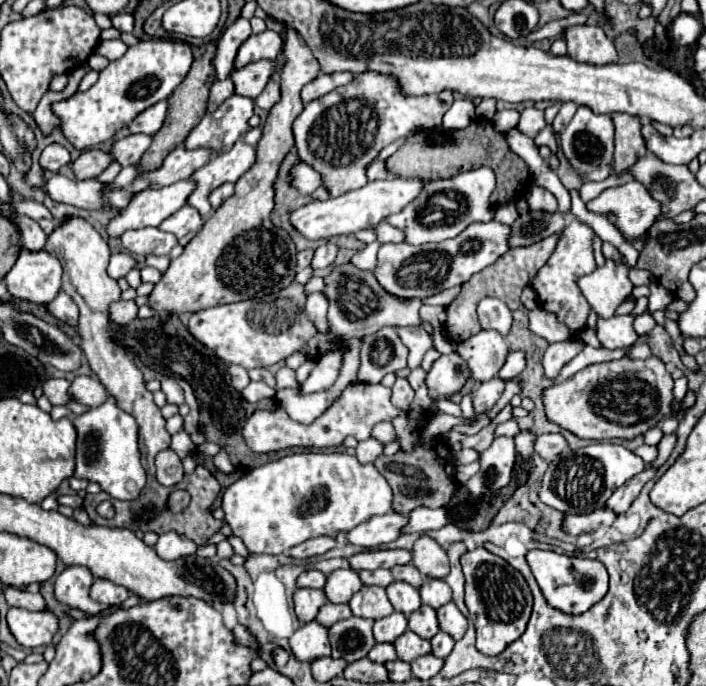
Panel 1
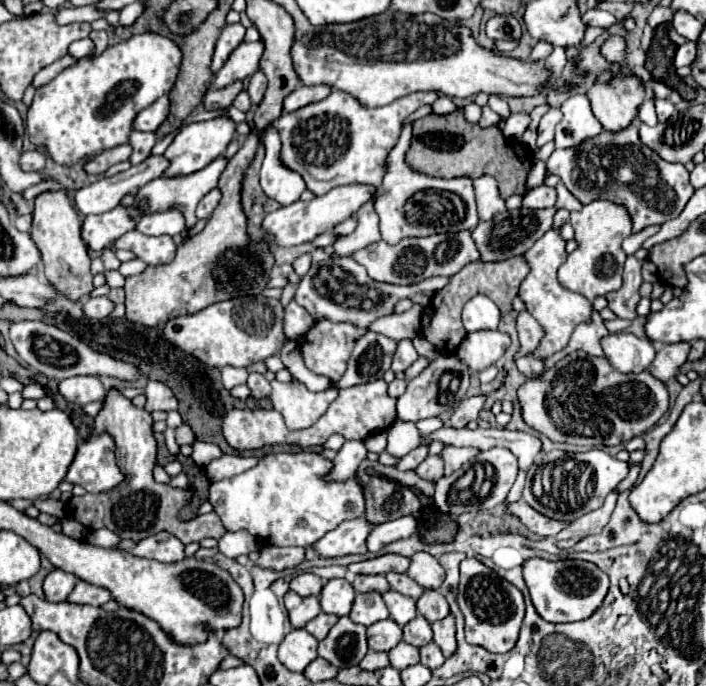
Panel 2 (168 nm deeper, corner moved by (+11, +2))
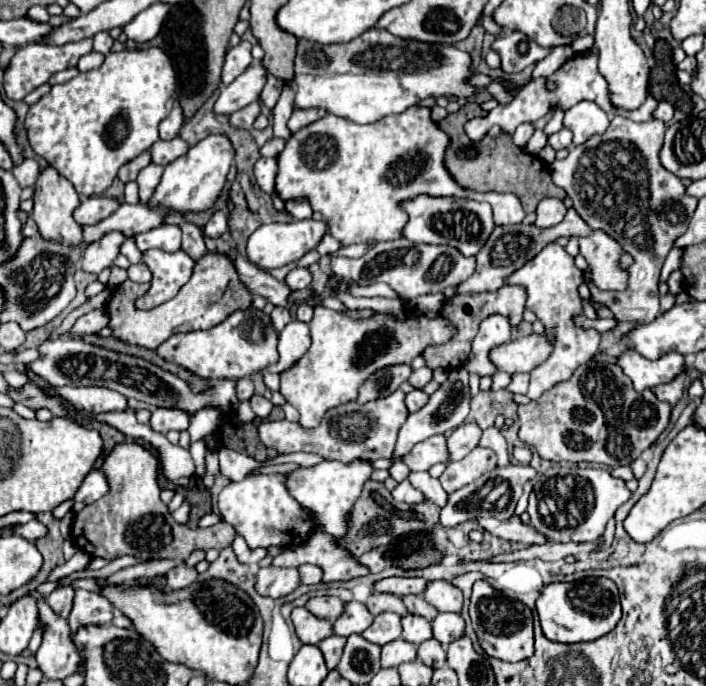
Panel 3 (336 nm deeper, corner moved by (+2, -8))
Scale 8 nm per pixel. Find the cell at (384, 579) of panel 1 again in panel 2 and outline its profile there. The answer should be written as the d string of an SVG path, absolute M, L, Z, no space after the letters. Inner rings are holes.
M357 576L353 582L353 588L357 592L379 592L385 594L389 592L389 582L385 580L385 576Z

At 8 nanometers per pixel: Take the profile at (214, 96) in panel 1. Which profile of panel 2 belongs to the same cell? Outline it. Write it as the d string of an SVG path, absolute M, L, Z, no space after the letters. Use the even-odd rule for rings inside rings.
M237 82L237 84L231 84L229 88L223 88L223 90L215 90L215 88L209 88L205 98L203 98L203 106L205 110L219 110L219 108L229 108L235 100L235 96L243 90L243 84Z

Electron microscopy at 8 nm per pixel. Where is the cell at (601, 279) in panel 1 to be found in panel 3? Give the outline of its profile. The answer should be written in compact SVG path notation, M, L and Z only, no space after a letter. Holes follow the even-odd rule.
M594 230L590 236L580 238L580 254L588 262L590 280L600 290L626 290L628 274L620 266L624 250L604 230Z

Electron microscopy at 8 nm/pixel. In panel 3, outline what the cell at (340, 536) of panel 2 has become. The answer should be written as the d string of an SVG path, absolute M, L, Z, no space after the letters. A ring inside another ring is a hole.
M316 532L304 546L284 550L272 560L274 566L296 566L296 568L302 566L302 562L312 562L320 566L324 570L324 582L350 580L370 572L366 570L366 566L358 566L358 558L354 558L354 554L346 554L346 550L338 546L336 536L326 532Z

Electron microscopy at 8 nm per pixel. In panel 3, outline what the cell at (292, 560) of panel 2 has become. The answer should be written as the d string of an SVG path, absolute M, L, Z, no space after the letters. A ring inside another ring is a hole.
M260 568L258 570L258 582L256 582L256 590L262 596L270 596L270 598L280 598L290 594L298 584L300 584L300 572L298 568Z

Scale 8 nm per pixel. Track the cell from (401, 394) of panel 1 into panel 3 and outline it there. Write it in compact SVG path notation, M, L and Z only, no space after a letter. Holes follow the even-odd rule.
M412 390L410 394L406 394L406 406L410 412L416 412L418 408L422 408L428 400L428 394L424 394L422 390Z

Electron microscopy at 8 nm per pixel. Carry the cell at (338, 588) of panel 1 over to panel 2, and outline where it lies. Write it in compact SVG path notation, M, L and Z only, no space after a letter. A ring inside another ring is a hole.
M329 580L319 596L321 600L321 610L325 614L335 614L335 616L349 616L355 600L355 590L349 582L345 580Z

